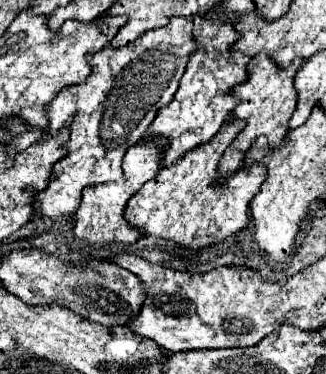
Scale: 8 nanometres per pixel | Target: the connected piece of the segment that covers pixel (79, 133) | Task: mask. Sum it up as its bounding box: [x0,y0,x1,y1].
[37,17,195,219]

